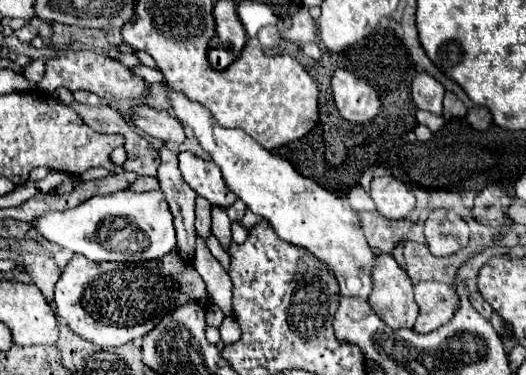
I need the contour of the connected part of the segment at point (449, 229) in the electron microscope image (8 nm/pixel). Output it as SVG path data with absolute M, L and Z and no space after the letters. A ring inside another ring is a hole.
M432 209L424 221L424 235L430 253L444 257L466 247L470 229L466 221L452 209Z

